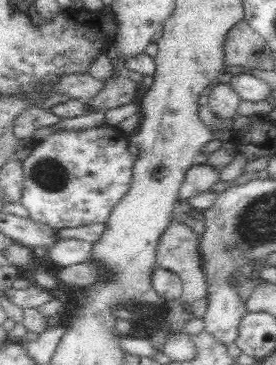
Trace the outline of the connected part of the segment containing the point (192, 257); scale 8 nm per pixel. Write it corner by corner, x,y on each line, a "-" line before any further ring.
173,221
161,236
159,247
155,252
156,266
180,277
183,284
183,292
179,301
185,306
189,306
201,297
206,296
208,292
208,280
206,280
204,270
202,270
198,243
200,243
200,236
190,227
187,227
184,223

